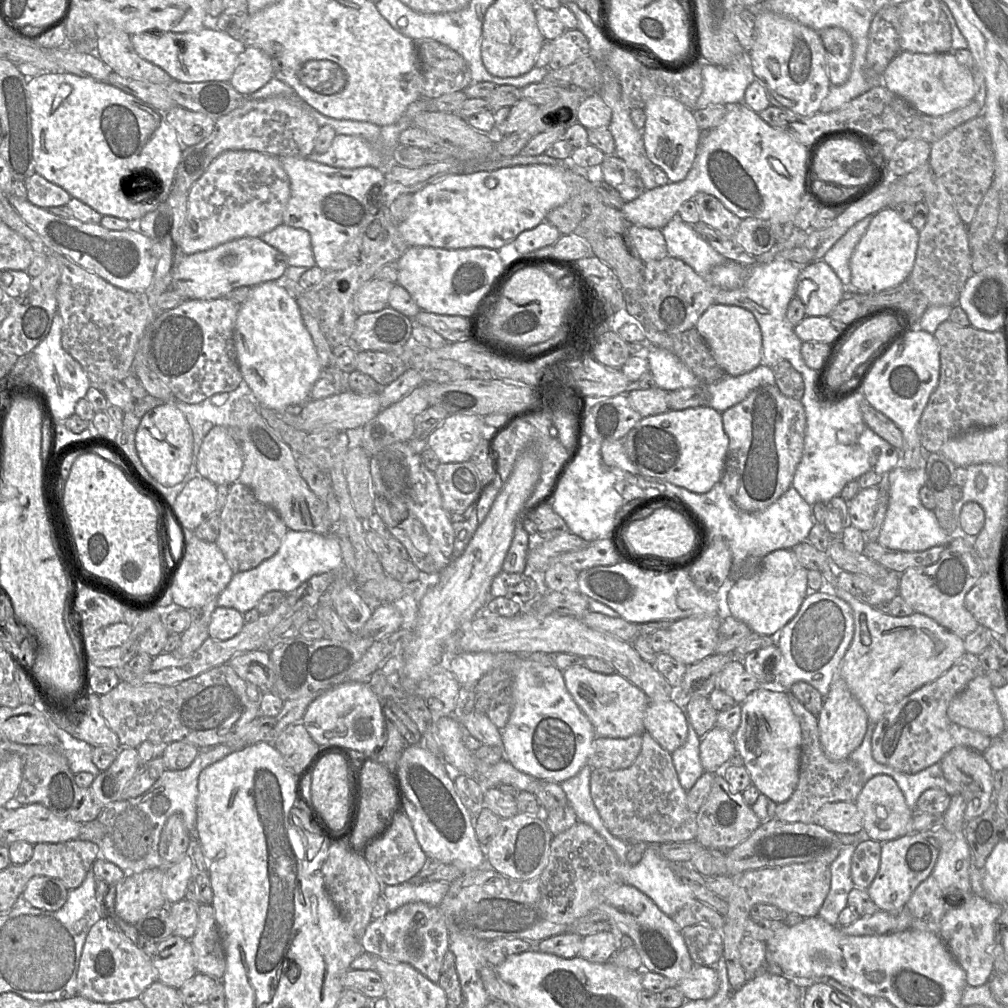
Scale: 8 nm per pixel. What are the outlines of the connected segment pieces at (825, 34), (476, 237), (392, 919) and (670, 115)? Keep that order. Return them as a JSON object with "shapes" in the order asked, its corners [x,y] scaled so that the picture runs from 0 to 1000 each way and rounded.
{"shapes":[[[[821,27],[812,31],[819,50],[820,71],[825,85],[837,83],[843,75],[846,42],[834,28]]],[[[533,163],[444,174],[409,192],[409,210],[404,217],[395,221],[395,227],[407,245],[439,247],[482,245],[494,248],[508,241],[517,230],[539,220],[547,208],[565,197],[564,186],[560,179],[562,169],[565,168],[558,164]]],[[[420,895],[404,896],[392,904],[369,913],[356,933],[361,944],[387,955],[403,955],[435,975],[445,928],[440,909],[435,899]]],[[[650,95],[642,100],[639,111],[641,119],[637,134],[643,158],[660,170],[665,181],[677,180],[688,165],[696,137],[696,130],[691,123],[688,110],[670,97]]]]}

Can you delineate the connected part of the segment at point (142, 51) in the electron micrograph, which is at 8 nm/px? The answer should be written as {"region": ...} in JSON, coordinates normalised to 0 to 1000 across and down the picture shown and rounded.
{"region":[[[205,25],[194,32],[174,33],[147,31],[130,35],[135,53],[143,60],[159,66],[173,79],[183,82],[227,80],[244,45],[236,37]]]}

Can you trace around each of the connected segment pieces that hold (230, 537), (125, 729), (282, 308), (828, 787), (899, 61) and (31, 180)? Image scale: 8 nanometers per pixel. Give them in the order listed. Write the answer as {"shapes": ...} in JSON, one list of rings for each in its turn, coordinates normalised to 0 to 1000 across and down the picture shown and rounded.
{"shapes":[[[[235,477],[228,481],[227,490],[219,509],[217,532],[214,540],[233,567],[253,563],[270,553],[277,545],[286,524],[269,503],[258,498],[252,489]]],[[[223,658],[172,680],[119,676],[110,686],[99,689],[99,704],[116,728],[119,743],[136,742],[143,735],[164,739],[188,736],[198,743],[207,743],[224,737],[234,725],[258,709],[258,688]]],[[[273,279],[249,285],[247,296],[238,303],[232,343],[242,378],[252,396],[272,408],[299,403],[308,396],[308,389],[319,372],[310,335],[299,314],[291,292]]],[[[784,687],[782,695],[793,714],[796,729],[793,775],[786,790],[770,799],[767,811],[781,816],[808,816],[809,808],[818,798],[848,796],[858,777],[853,762],[843,752],[825,755],[818,749],[813,737],[812,711],[803,706]]],[[[893,51],[881,63],[874,78],[881,89],[923,115],[933,115],[956,106],[967,95],[964,69],[951,63],[943,51],[924,54]]],[[[34,172],[24,179],[27,198],[41,206],[66,203],[71,194],[62,186]]]]}

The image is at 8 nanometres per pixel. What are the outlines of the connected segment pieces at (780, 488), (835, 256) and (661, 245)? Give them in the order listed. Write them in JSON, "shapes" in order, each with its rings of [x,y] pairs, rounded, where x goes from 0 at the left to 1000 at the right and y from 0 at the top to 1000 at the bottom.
{"shapes":[[[[756,382],[734,400],[716,409],[723,435],[716,479],[738,507],[760,505],[785,482],[798,447],[801,416],[795,398],[780,394],[771,382]]],[[[859,214],[847,222],[816,255],[838,284],[844,280],[843,256],[858,232],[864,216],[865,214]]],[[[625,222],[622,231],[626,249],[637,259],[653,258],[663,253],[656,227]]]]}

